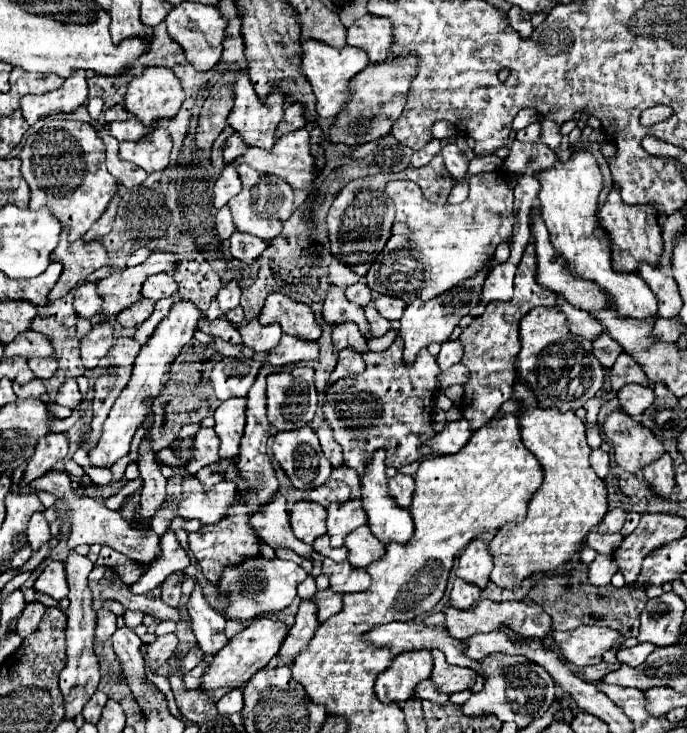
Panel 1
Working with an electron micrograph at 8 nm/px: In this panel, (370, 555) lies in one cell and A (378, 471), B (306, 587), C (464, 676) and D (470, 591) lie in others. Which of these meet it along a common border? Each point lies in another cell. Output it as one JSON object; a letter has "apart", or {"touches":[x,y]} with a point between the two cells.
{"A":{"touches":[375,535]},"B":"apart","C":"apart","D":"apart"}

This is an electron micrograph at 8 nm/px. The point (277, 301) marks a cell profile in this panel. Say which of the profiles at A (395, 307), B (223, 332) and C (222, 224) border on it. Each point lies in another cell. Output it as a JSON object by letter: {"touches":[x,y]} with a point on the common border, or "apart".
{"A":"apart","B":"apart","C":"apart"}

